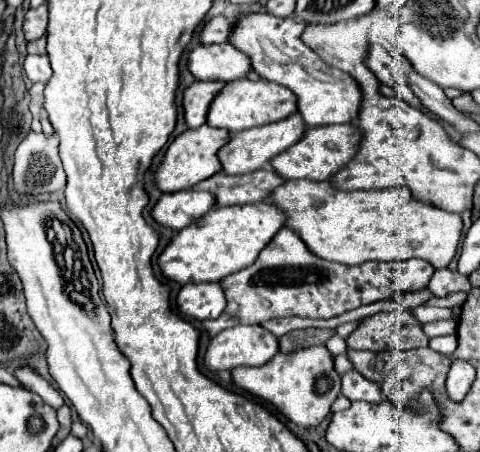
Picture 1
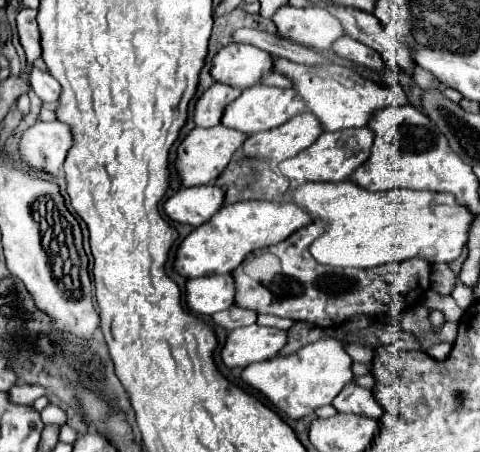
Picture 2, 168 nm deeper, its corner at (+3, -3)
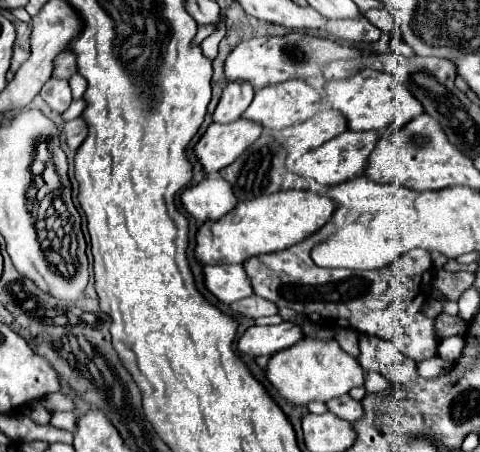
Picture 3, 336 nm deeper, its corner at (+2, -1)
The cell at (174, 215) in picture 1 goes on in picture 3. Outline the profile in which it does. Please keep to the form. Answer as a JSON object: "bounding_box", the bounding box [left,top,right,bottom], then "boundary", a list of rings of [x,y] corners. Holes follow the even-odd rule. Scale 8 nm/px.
{"bounding_box":[181,175,237,223],"boundary":[[[209,175],[201,183],[185,189],[181,195],[181,203],[187,213],[191,213],[199,223],[203,223],[209,219],[221,219],[237,205],[237,199],[231,185],[227,185],[223,177]]]}

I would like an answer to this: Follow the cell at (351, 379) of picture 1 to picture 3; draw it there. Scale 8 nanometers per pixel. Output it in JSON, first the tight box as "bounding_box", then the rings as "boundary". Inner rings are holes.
{"bounding_box":[327,395,363,423],"boundary":[[[341,395],[341,397],[335,397],[335,399],[327,401],[327,409],[331,413],[335,413],[337,417],[347,419],[349,423],[355,423],[357,419],[363,417],[363,405],[355,399],[351,399],[349,395]]]}

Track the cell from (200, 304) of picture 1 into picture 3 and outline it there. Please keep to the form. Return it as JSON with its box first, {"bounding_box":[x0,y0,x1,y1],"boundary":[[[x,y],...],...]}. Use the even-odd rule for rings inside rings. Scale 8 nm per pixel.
{"bounding_box":[205,265,253,305],"boundary":[[[207,265],[205,285],[221,303],[227,305],[253,295],[251,281],[243,265]]]}

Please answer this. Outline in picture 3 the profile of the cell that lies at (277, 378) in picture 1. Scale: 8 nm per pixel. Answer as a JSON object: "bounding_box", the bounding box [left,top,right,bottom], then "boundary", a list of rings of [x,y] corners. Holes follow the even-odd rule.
{"bounding_box":[267,337,365,405],"boundary":[[[305,337],[293,347],[275,353],[267,365],[267,379],[277,387],[279,395],[293,405],[307,405],[311,401],[327,403],[333,397],[349,393],[353,387],[361,387],[365,383],[365,373],[359,361],[345,353],[335,339],[325,341],[313,337]]]}

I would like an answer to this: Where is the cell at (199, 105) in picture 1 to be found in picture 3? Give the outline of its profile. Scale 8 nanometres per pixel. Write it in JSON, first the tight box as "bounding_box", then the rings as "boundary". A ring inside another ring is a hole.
{"bounding_box":[213,83,255,123],"boundary":[[[227,83],[221,101],[213,113],[213,121],[217,123],[237,121],[243,115],[243,111],[251,105],[253,97],[255,89],[251,83]]]}

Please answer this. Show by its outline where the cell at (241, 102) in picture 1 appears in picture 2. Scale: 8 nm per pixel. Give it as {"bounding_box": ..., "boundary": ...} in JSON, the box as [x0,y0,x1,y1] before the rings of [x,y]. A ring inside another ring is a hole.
{"bounding_box":[222,85,306,135],"boundary":[[[254,85],[242,91],[242,95],[238,99],[234,99],[234,103],[230,103],[230,107],[226,107],[224,115],[222,115],[222,125],[230,127],[230,129],[238,129],[246,135],[254,135],[260,131],[268,131],[274,129],[282,123],[286,123],[288,119],[292,119],[298,113],[306,111],[306,103],[298,97],[298,93],[294,89],[278,89],[278,87],[266,87],[266,85]]]}

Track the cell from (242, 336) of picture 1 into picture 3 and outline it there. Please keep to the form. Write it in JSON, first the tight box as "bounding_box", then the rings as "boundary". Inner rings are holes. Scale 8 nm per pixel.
{"bounding_box":[237,321,303,357],"boundary":[[[283,321],[279,325],[269,325],[269,327],[253,325],[243,333],[237,347],[241,353],[253,355],[253,357],[273,355],[281,349],[295,345],[301,337],[303,337],[301,327],[289,321]]]}

